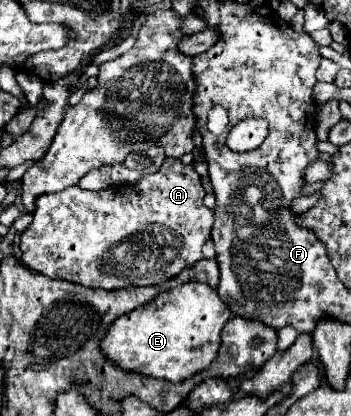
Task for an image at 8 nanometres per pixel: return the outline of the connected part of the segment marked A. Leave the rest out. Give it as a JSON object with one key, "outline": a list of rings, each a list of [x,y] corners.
{"outline":[[[167,158],[159,172],[143,176],[141,182],[133,186],[107,188],[99,192],[71,186],[63,192],[41,196],[31,226],[21,234],[21,262],[35,272],[75,282],[85,288],[117,290],[157,286],[203,258],[201,246],[209,238],[213,226],[213,210],[203,204],[203,196],[205,190],[199,174],[175,158]]]}

